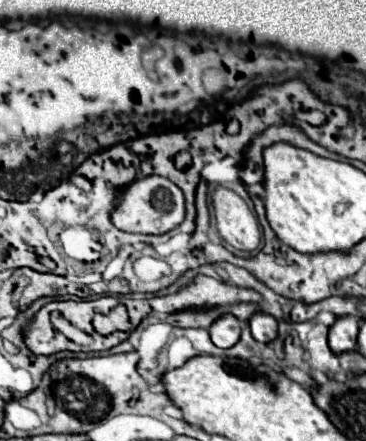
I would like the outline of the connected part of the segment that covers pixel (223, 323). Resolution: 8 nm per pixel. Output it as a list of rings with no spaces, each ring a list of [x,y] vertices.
[[[226,313],[220,319],[216,319],[210,325],[208,331],[210,331],[210,337],[212,337],[214,345],[218,345],[222,349],[228,349],[240,339],[240,321],[234,315]]]

